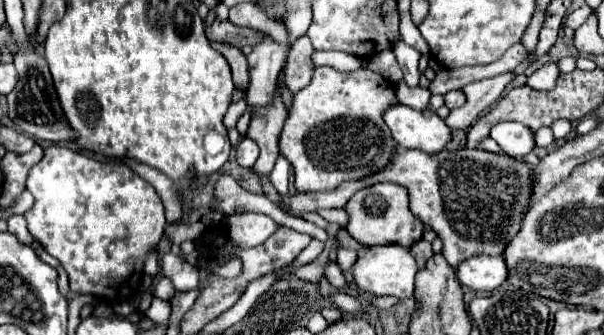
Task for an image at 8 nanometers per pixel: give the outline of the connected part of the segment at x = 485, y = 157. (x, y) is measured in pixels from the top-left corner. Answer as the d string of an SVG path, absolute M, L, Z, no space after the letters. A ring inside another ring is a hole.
M397 149L393 161L381 173L365 177L365 181L345 181L333 193L295 193L283 197L285 205L295 213L343 207L349 197L375 183L397 183L409 191L409 207L417 219L431 225L443 239L443 257L447 263L461 263L473 255L499 255L521 227L531 197L531 169L521 161L505 153L495 155L483 149L459 149L441 151L437 157L417 153L409 149Z

